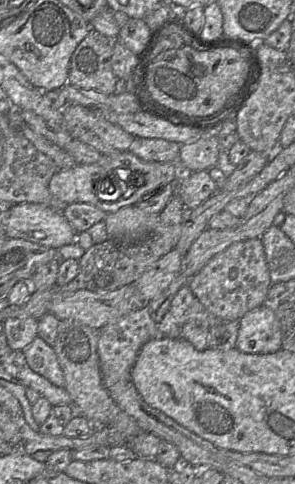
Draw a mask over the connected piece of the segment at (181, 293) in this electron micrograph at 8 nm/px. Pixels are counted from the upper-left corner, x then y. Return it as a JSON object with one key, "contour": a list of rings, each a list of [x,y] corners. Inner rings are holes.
{"contour":[[[188,284],[183,285],[175,294],[168,311],[180,326],[188,321],[197,321],[211,328],[223,322],[230,322],[223,321],[209,312],[193,294]]]}

